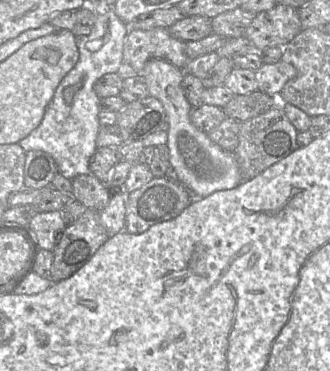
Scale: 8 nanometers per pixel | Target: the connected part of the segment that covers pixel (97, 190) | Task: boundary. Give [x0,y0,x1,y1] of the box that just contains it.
[72,173,111,211]

